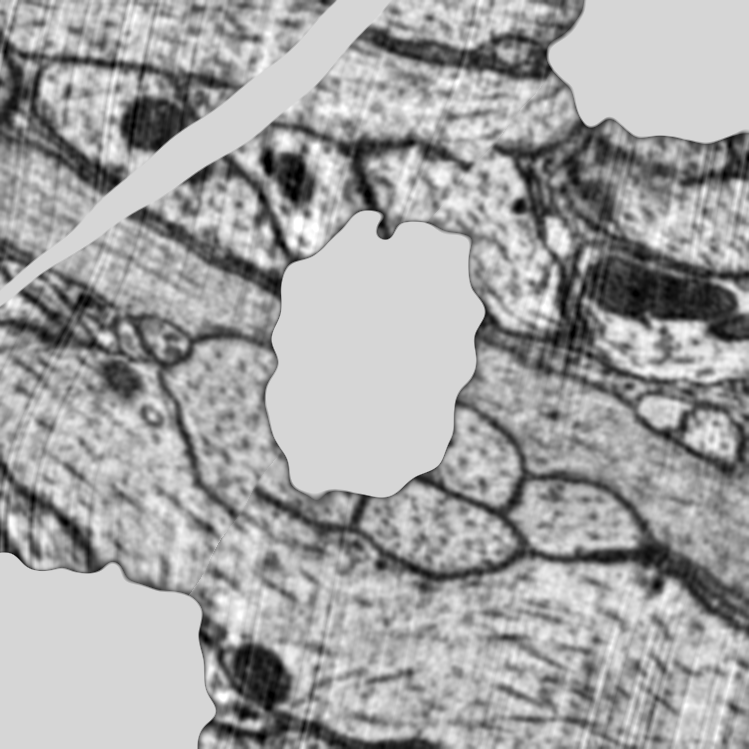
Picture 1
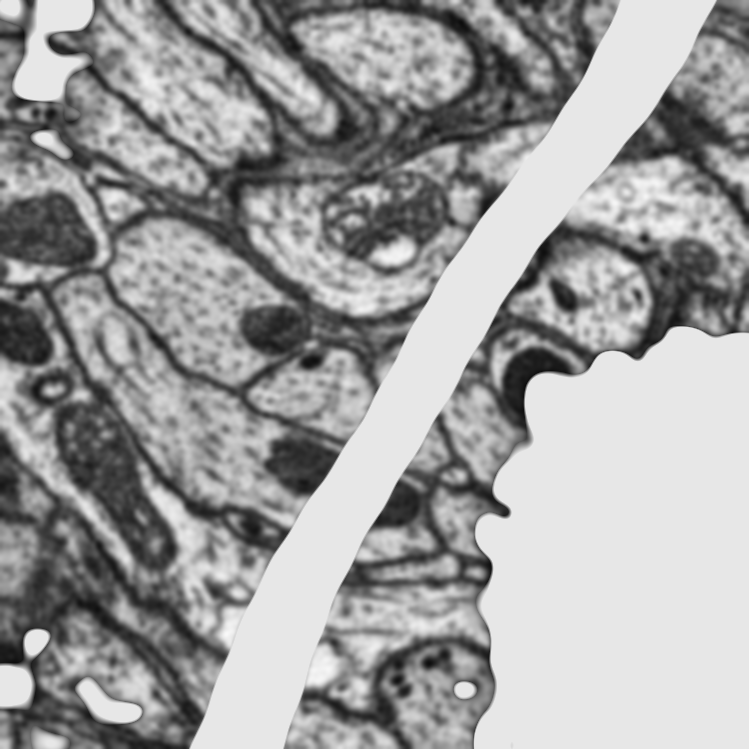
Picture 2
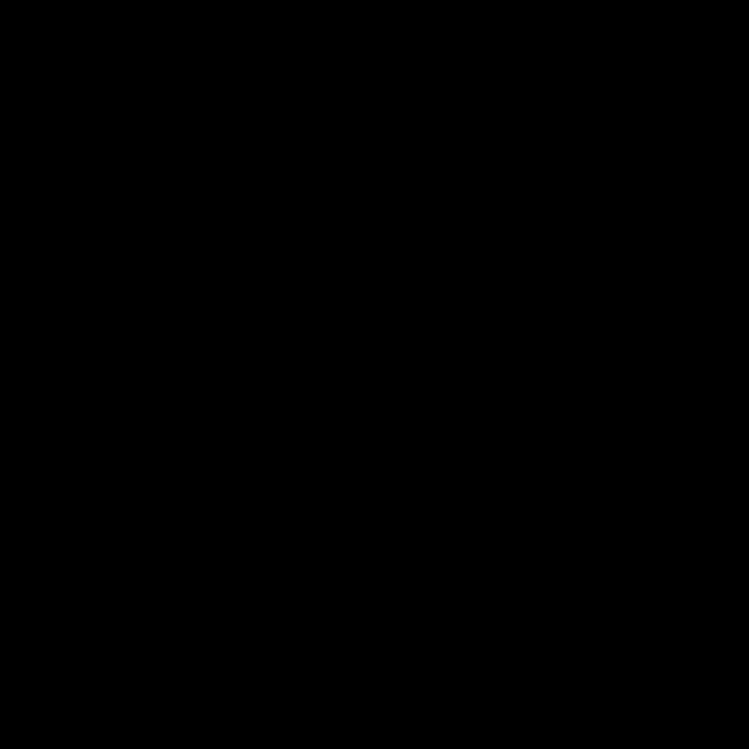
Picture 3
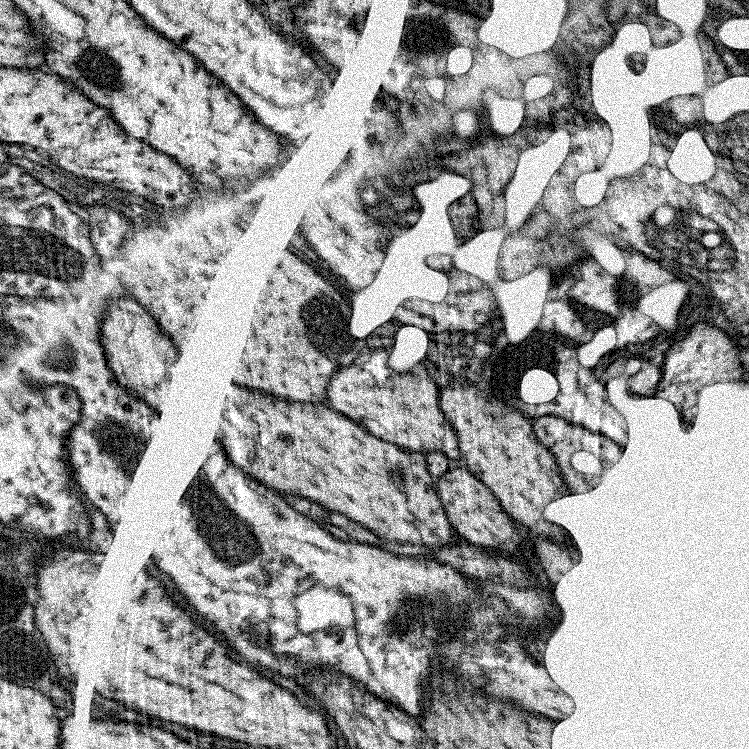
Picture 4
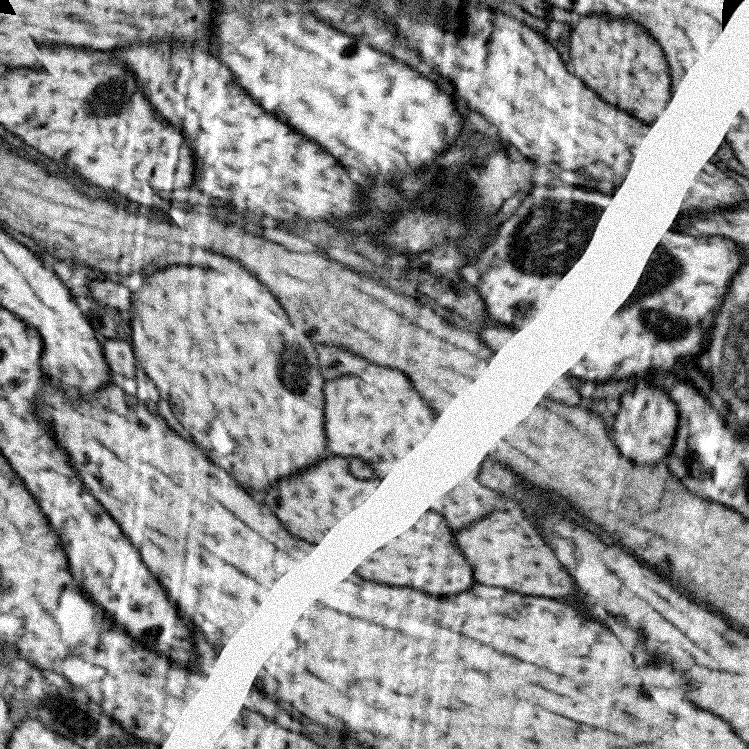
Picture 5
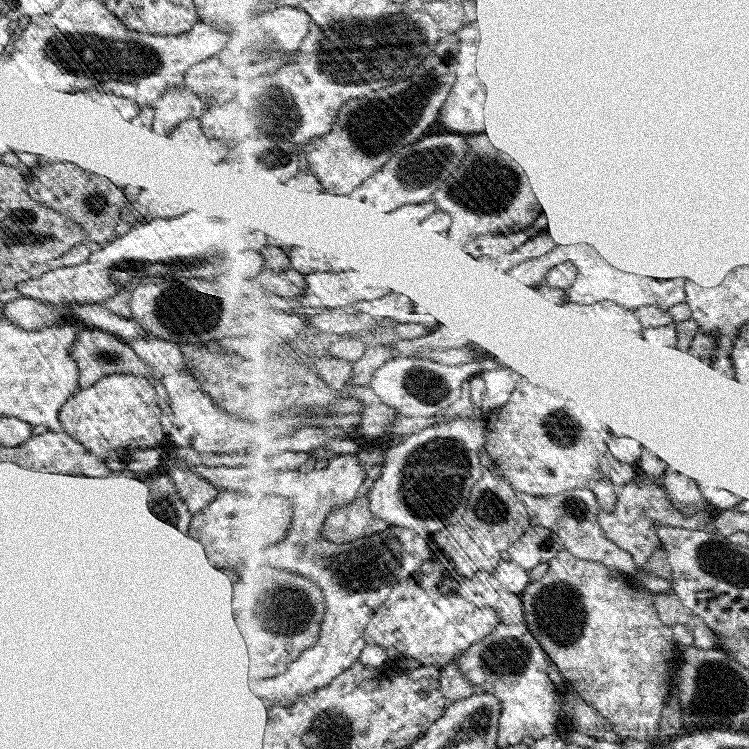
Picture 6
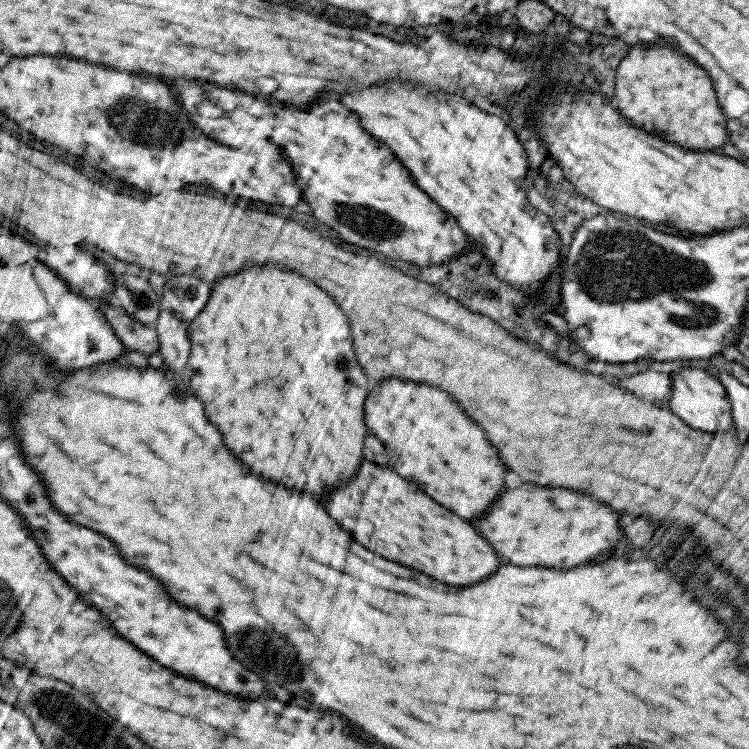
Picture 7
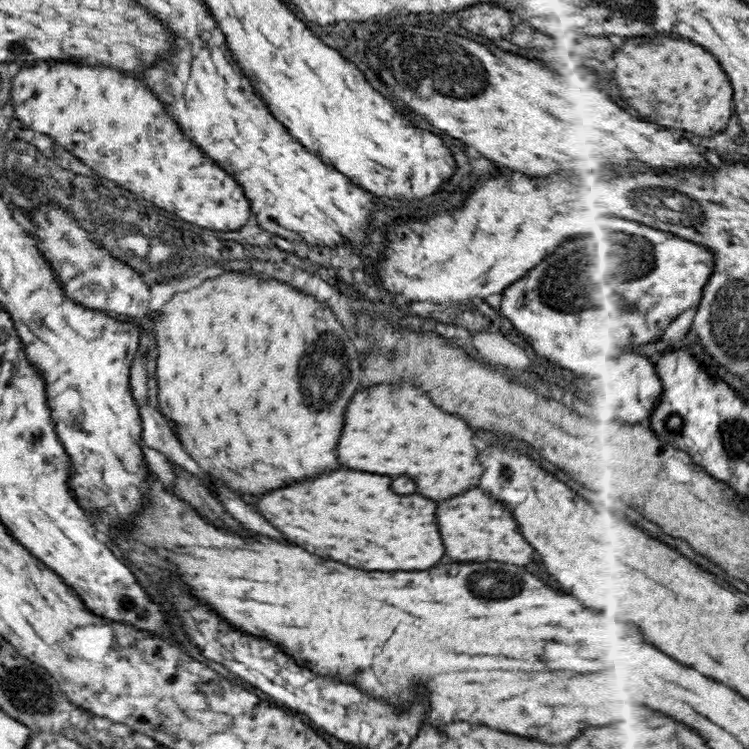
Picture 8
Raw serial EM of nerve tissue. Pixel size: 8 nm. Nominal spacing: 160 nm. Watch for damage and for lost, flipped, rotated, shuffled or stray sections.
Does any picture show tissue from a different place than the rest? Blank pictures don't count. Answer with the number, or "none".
6

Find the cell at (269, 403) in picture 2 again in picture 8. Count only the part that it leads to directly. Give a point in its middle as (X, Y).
(394, 434)

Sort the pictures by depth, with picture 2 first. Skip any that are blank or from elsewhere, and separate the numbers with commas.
2, 4, 8, 5, 7, 1

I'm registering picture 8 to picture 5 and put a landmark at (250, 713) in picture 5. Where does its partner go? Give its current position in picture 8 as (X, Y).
(247, 690)

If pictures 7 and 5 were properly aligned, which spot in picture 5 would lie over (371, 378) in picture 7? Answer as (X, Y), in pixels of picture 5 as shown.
(335, 393)

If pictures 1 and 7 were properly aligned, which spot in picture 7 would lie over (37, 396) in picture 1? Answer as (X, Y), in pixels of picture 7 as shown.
(71, 422)

